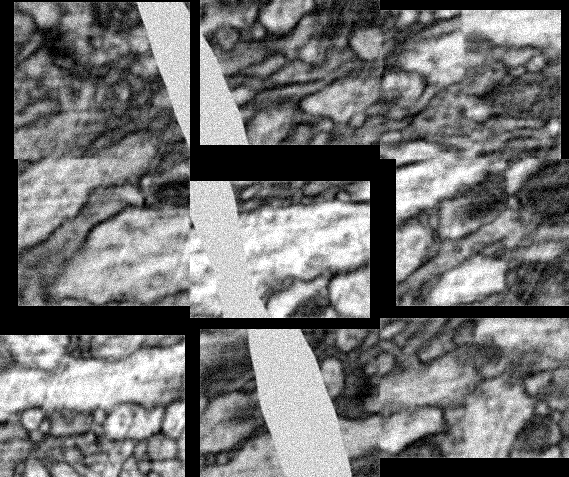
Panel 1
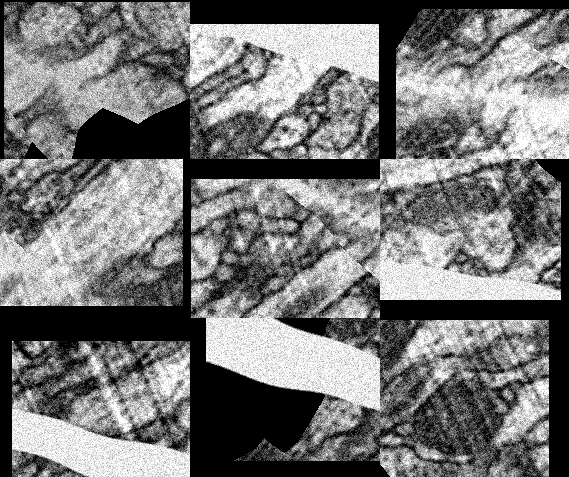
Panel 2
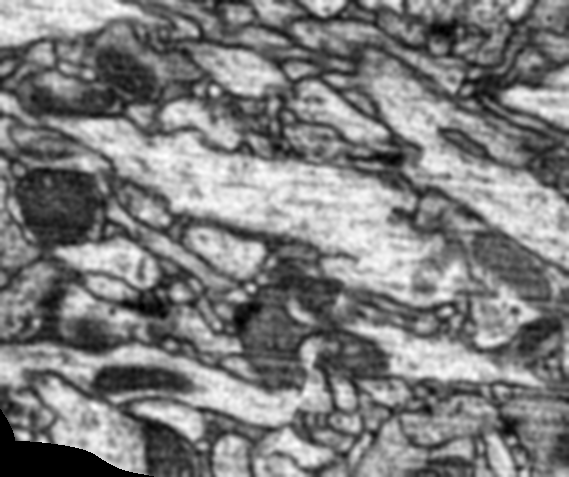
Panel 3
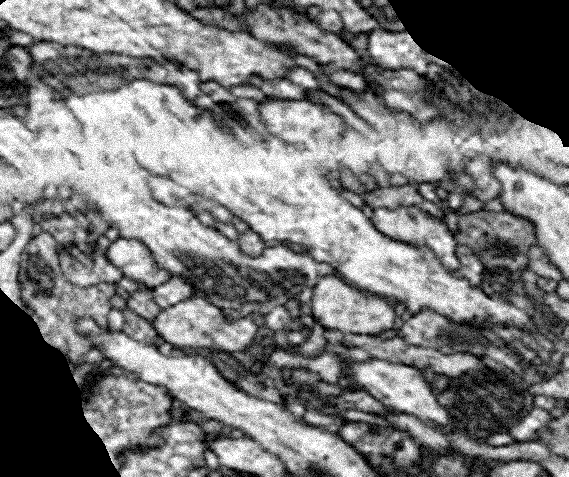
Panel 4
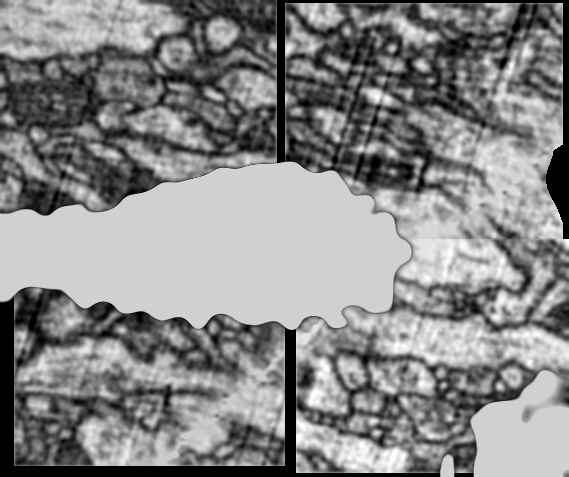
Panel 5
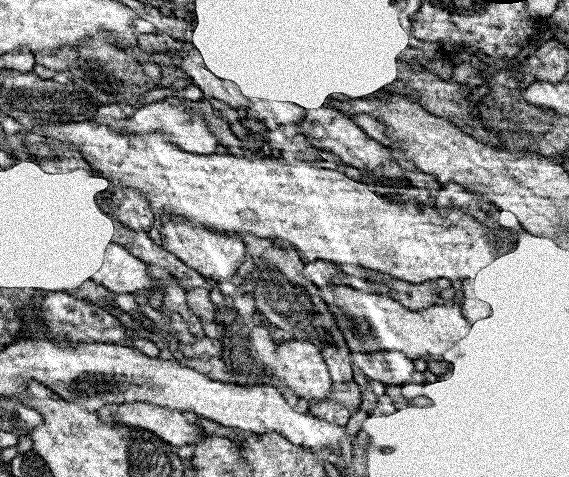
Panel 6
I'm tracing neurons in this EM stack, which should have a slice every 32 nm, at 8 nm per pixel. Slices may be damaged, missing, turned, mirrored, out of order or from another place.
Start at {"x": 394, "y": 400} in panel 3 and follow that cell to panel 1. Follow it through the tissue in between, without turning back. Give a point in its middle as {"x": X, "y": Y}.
{"x": 127, "y": 422}

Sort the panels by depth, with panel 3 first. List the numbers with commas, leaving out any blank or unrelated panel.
3, 2, 6, 4, 1, 5

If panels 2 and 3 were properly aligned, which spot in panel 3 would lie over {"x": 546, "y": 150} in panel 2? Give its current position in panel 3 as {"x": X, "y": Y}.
{"x": 171, "y": 180}

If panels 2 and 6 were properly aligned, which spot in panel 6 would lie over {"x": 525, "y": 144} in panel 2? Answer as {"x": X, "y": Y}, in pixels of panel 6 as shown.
{"x": 143, "y": 163}

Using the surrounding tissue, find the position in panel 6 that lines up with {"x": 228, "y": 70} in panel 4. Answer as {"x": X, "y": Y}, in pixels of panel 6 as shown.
{"x": 430, "y": 156}

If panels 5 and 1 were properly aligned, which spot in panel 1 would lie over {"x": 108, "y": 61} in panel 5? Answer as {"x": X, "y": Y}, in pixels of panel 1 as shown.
{"x": 478, "y": 55}

